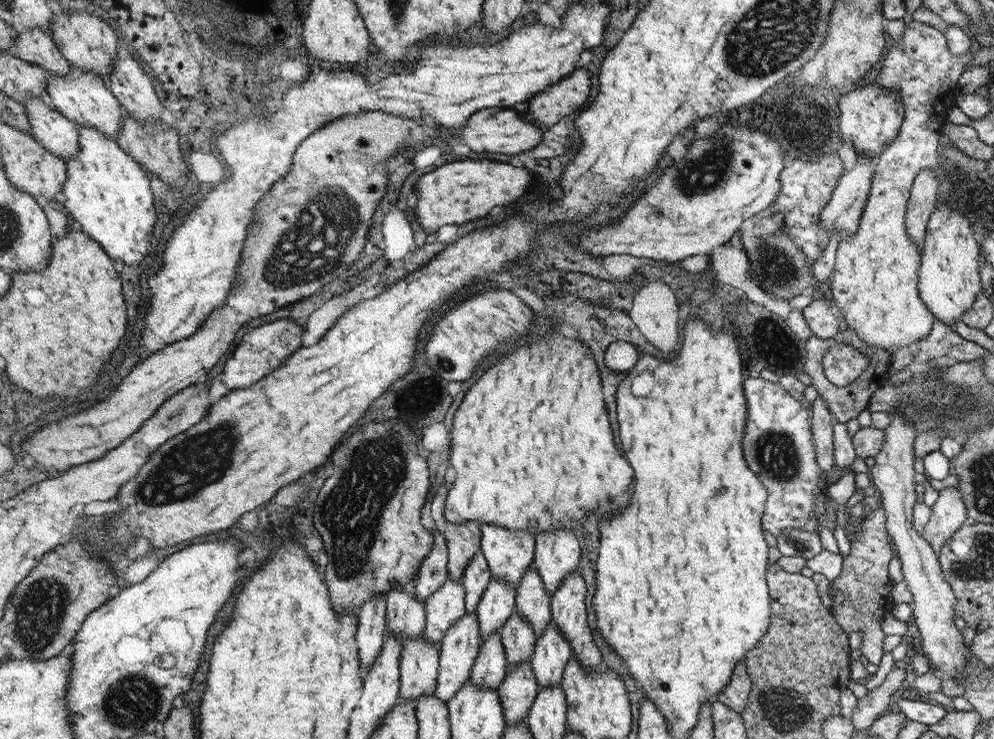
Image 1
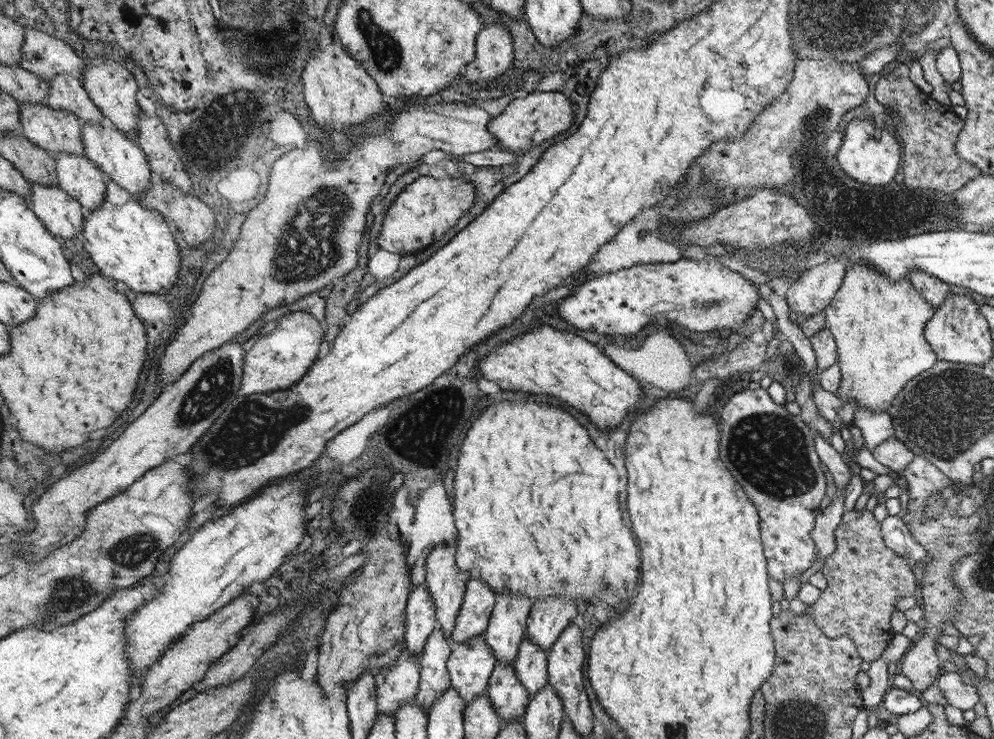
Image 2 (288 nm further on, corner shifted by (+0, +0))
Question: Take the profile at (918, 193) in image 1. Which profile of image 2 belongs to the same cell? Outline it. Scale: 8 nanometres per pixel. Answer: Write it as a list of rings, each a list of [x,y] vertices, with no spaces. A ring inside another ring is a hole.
[[[915,268],[915,270],[911,272],[909,282],[911,282],[913,288],[917,290],[917,294],[919,294],[933,310],[939,308],[939,306],[949,298],[949,294],[953,294],[955,290],[957,290],[957,292],[963,292],[965,296],[971,296],[971,298],[975,296],[975,292],[967,292],[967,290],[961,290],[961,288],[953,288],[953,286],[941,282],[939,278],[925,274],[925,272],[919,270],[919,268]]]

